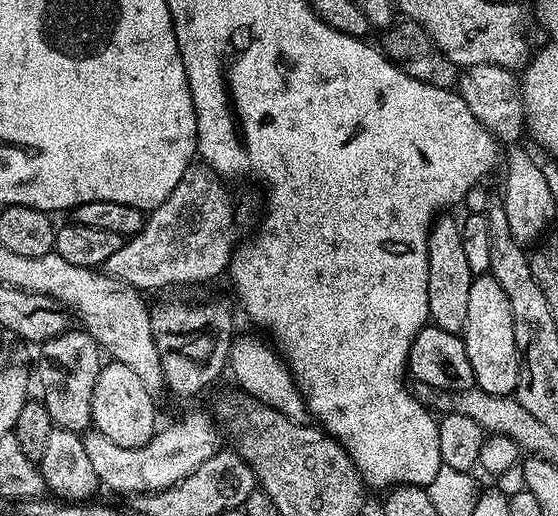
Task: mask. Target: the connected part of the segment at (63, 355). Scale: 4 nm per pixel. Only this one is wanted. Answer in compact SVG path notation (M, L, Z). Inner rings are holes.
M68 330L56 338L41 341L36 384L42 387L40 399L48 410L51 425L82 434L92 424L92 390L96 390L96 378L102 369L104 356L85 330L74 331Z

